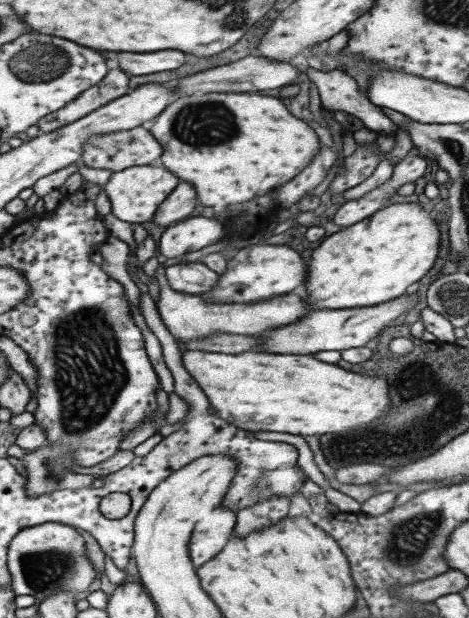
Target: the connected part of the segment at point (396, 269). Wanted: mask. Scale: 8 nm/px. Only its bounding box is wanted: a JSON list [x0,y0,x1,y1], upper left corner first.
[306,203,440,309]

